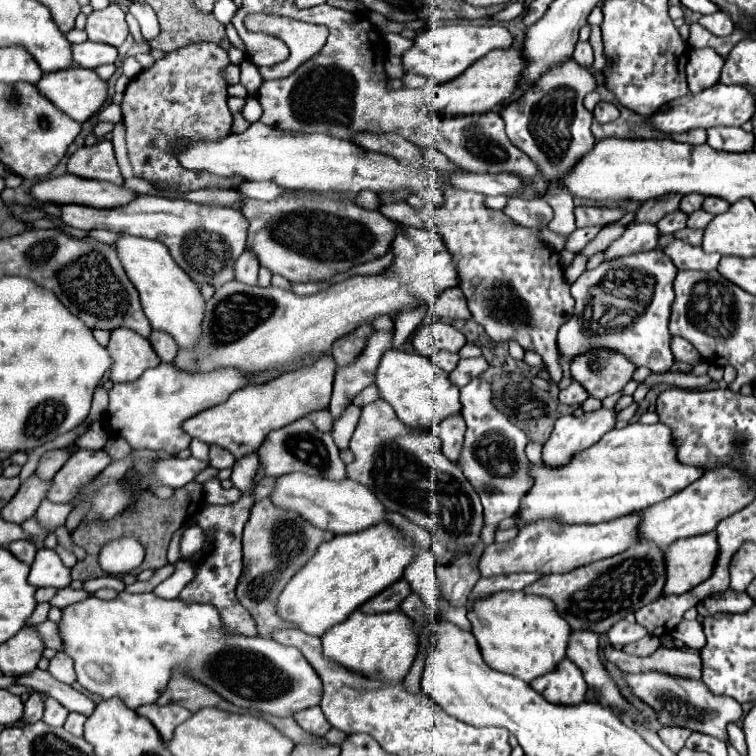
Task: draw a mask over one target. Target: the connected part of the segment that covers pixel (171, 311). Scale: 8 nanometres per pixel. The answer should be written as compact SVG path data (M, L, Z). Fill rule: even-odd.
M119 235L115 241L117 257L141 297L141 307L153 329L163 329L175 337L179 347L191 347L199 339L199 323L203 321L203 297L189 275L173 261L161 241L147 237Z

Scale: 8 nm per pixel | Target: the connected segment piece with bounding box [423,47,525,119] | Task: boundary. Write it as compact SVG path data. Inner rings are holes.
M511 47L507 51L491 51L491 55L485 55L483 59L475 61L457 79L435 85L423 97L423 107L427 107L433 115L439 115L441 119L455 119L455 117L467 117L467 115L491 111L495 105L503 103L515 91L523 67L525 61L521 59L521 49Z

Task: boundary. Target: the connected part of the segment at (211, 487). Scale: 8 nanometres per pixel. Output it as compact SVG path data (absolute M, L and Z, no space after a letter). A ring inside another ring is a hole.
M217 478L211 479L209 484L203 484L205 501L208 504L227 505L231 501L237 501L241 491L237 487L231 489L223 489L220 480Z

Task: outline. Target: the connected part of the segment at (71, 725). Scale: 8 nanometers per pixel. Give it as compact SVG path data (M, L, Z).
M69 713L69 717L67 717L67 721L65 721L65 729L69 731L69 733L73 733L75 737L83 737L83 723L85 723L85 715L81 715L81 713Z

